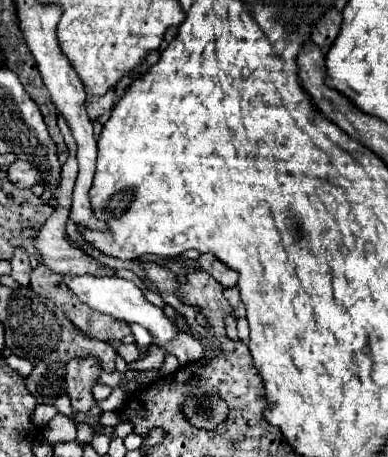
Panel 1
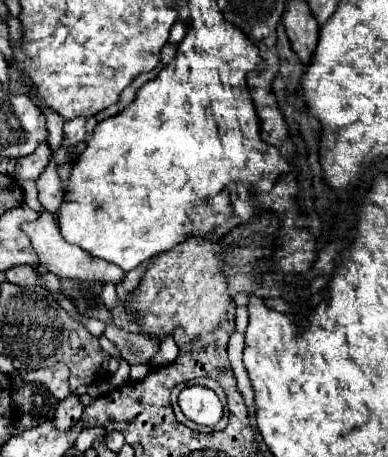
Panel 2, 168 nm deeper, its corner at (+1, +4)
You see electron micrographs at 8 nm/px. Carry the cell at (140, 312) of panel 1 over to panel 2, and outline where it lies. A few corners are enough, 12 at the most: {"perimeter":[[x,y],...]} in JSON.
{"perimeter":[[42,208],[22,224],[40,264],[64,280],[118,284],[124,270],[60,236]]}

